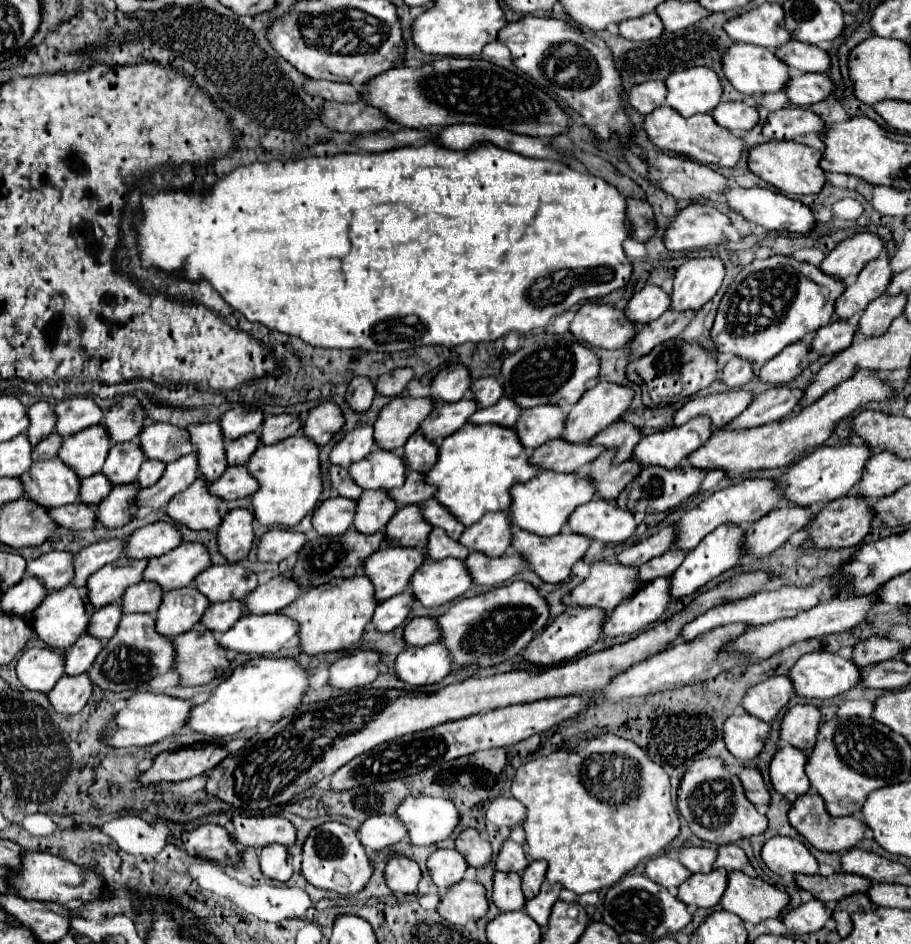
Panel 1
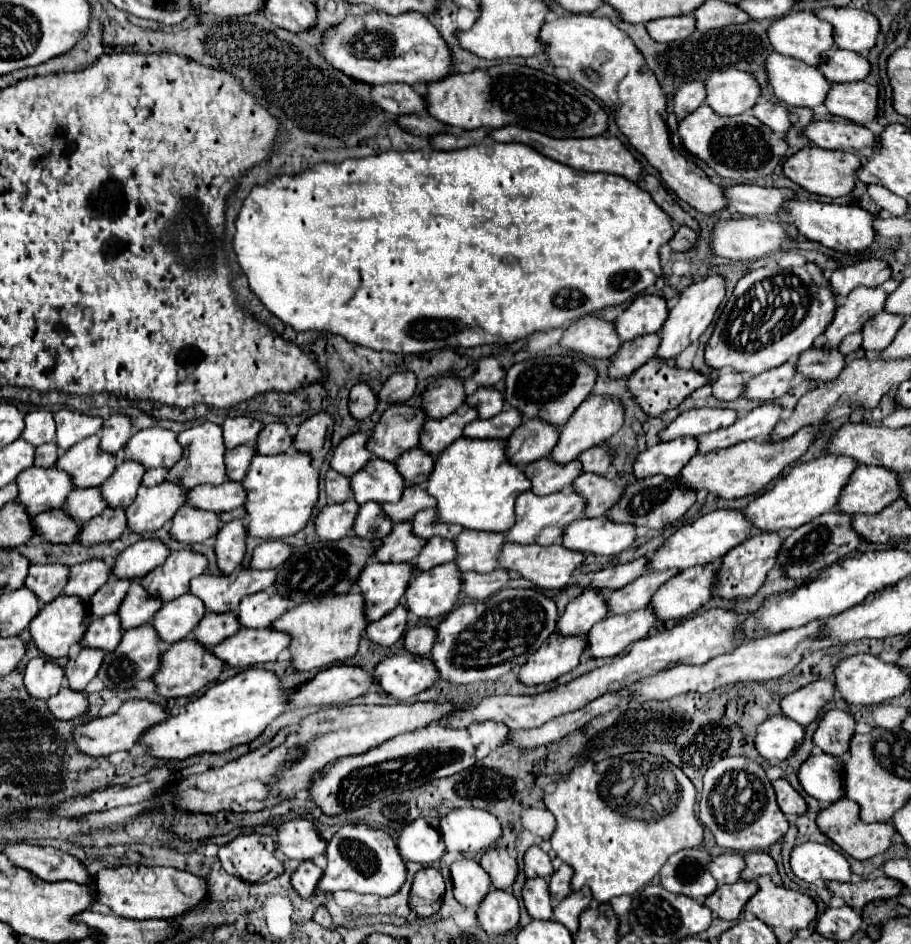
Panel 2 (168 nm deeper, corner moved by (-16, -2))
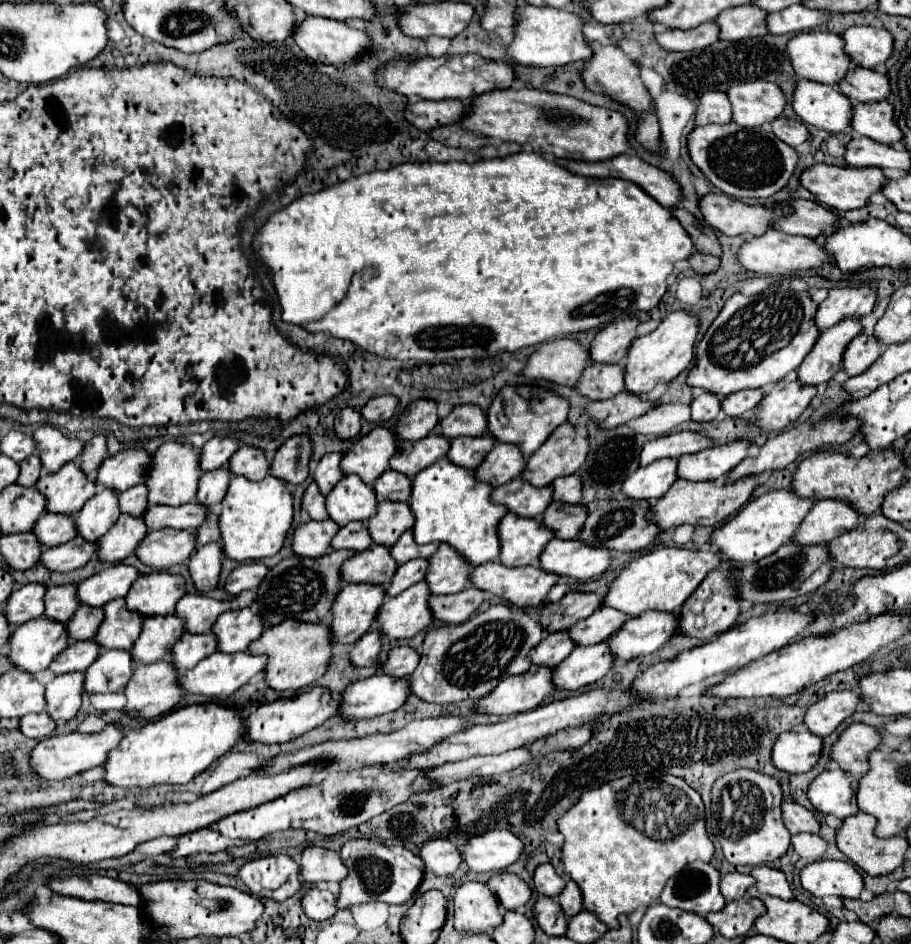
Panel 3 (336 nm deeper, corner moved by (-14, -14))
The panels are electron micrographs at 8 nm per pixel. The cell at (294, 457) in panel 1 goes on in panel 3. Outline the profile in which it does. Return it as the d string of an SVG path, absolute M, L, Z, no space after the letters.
M266 476L260 482L246 482L246 478L230 478L226 496L222 500L222 512L218 516L220 546L226 558L236 562L262 560L274 556L286 538L292 524L292 494L284 482L274 476Z

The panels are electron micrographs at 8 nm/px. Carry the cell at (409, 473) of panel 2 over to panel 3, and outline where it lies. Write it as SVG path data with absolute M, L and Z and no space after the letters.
M394 470L384 472L374 482L374 492L378 498L392 500L392 502L406 502L410 498L410 480L402 474L394 474Z

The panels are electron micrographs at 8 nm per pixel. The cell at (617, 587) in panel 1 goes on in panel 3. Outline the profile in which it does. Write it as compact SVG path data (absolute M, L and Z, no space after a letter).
M566 630L562 634L548 634L534 650L530 650L528 660L534 666L556 666L562 662L570 652L574 650L574 644L570 642L570 636Z

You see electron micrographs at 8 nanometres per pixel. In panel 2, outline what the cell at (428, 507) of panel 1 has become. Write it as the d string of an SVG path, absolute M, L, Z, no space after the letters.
M428 508L422 510L420 514L416 514L416 518L412 520L414 524L414 534L418 534L420 538L432 538L432 536L444 536L448 540L456 540L458 534L464 530L462 526L450 526L450 524L438 524L438 510L436 508Z

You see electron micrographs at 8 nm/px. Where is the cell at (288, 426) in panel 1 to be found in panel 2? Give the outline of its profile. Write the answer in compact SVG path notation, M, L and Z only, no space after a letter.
M276 422L276 424L266 424L260 430L260 438L256 440L256 450L260 454L282 454L292 446L292 434L286 424Z

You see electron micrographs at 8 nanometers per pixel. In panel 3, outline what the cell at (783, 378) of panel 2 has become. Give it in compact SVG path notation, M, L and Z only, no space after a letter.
M742 390L742 392L734 392L730 396L726 396L720 404L726 416L736 418L742 414L748 414L752 408L756 408L756 404L762 400L762 390Z

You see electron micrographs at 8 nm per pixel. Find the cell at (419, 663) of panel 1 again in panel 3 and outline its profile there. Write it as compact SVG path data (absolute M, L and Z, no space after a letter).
M376 672L370 678L352 682L342 694L338 716L348 720L366 720L398 710L410 696L410 686L404 680Z

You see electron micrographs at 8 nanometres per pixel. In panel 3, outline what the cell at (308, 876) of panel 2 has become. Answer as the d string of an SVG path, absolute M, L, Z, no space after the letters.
M312 888L310 892L306 892L302 906L306 910L306 916L310 920L316 920L316 922L332 918L338 910L336 896L330 890L318 890L318 888Z

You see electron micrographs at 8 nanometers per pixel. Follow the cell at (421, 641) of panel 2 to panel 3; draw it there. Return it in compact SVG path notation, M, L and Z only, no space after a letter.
M398 646L392 648L382 662L382 672L392 678L406 678L414 672L418 666L418 652L410 646Z

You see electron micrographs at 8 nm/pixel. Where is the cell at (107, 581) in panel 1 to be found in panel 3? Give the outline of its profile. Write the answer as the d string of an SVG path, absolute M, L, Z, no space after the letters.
M80 606L66 624L68 640L90 640L94 630L98 630L98 622L102 622L102 608L94 610L90 606Z

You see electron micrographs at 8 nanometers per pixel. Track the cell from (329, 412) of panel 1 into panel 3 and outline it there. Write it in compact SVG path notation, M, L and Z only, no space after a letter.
M308 436L288 438L274 454L270 474L286 484L302 484L308 478L308 460L312 456L312 444Z

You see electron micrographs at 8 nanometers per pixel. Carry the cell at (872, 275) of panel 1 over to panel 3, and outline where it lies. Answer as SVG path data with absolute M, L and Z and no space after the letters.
M856 318L824 330L824 334L818 336L814 348L806 354L802 366L798 368L798 382L806 386L820 386L830 382L832 376L842 368L842 350L846 350L844 346L854 336L858 336L860 330L862 326Z

